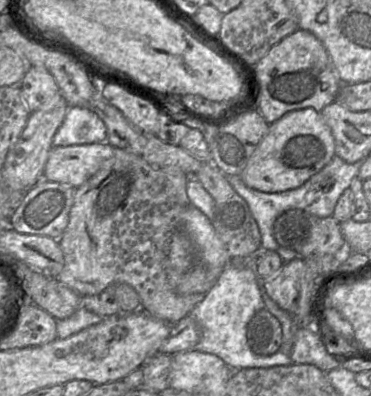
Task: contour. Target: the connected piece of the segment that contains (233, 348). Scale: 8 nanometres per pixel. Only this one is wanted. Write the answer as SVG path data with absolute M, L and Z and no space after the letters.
M228 264L215 285L188 314L201 330L201 338L193 349L218 356L232 370L293 364L290 356L282 352L262 356L252 351L252 344L248 346L246 324L255 312L263 308L265 305L258 284L258 275L253 266L234 267Z

